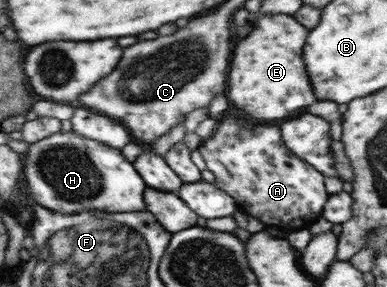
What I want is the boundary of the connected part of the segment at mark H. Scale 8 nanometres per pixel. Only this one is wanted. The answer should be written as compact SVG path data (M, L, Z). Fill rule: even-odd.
M73 131L56 133L44 140L30 144L24 154L24 174L32 194L35 194L37 202L45 208L51 208L55 212L67 212L67 214L79 214L85 210L105 210L105 212L143 212L147 210L146 204L146 180L141 178L138 169L135 170L134 162L129 162L121 149L111 148L110 145L101 144L95 140L87 140L86 137Z

